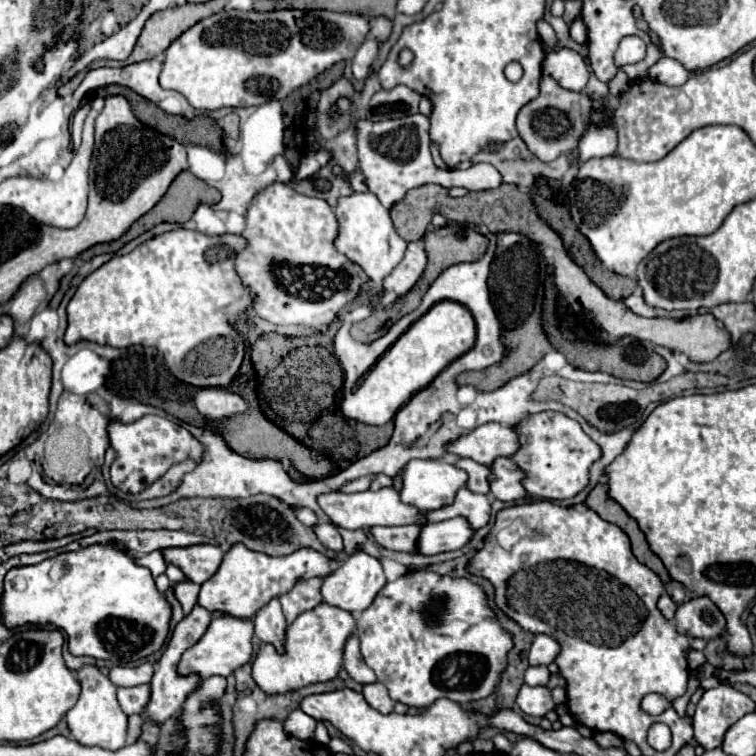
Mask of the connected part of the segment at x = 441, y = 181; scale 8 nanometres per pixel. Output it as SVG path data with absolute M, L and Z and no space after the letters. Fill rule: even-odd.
M415 113L405 119L391 119L391 121L357 121L357 151L359 151L359 169L365 175L365 185L369 191L373 191L379 201L391 209L397 201L397 197L403 197L409 189L437 183L441 187L465 187L465 189L493 189L501 185L501 175L495 167L487 163L477 163L469 167L467 171L445 171L437 169L431 159L429 151L429 117ZM393 185L399 185L393 187Z

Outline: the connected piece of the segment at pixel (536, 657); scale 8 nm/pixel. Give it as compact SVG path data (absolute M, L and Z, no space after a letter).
M537 635L529 651L529 665L549 665L551 661L555 661L559 651L561 647L557 639L553 639L551 635Z

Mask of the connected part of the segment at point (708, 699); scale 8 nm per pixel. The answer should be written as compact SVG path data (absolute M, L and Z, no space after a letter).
M733 685L707 689L693 715L695 739L701 747L715 749L721 745L725 731L751 711L755 711L755 703Z

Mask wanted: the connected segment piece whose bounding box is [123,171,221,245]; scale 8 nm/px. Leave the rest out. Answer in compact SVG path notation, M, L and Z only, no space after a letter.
M181 171L181 175L177 175L177 179L173 181L173 187L169 187L169 191L165 193L165 199L161 199L161 203L157 203L157 207L153 207L149 215L137 219L137 223L133 223L133 227L123 235L123 245L159 223L185 223L191 219L199 203L205 201L205 205L213 205L219 199L221 193L215 187L209 187L191 171Z

